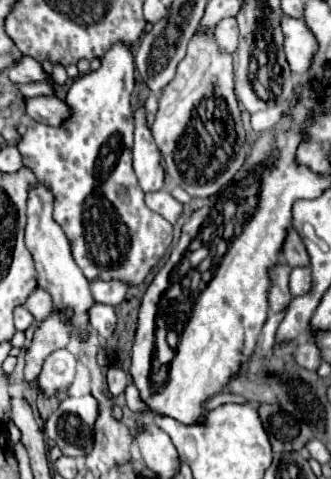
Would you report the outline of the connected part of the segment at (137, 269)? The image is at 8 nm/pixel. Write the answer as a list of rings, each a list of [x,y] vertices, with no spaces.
[[[116,43],[104,57],[102,57],[102,65],[98,71],[92,71],[92,73],[86,73],[82,77],[78,77],[72,87],[68,89],[68,95],[66,95],[66,105],[70,107],[70,117],[62,121],[60,127],[50,127],[50,125],[44,125],[44,123],[38,123],[38,121],[30,121],[28,123],[28,131],[26,135],[18,141],[18,151],[24,159],[24,165],[38,177],[40,183],[44,183],[52,195],[54,195],[54,221],[62,227],[62,231],[66,233],[68,241],[70,241],[70,247],[72,247],[72,257],[76,261],[76,265],[82,269],[84,277],[92,283],[92,281],[124,281],[128,287],[134,283],[134,287],[138,287],[140,283],[144,283],[146,275],[150,273],[150,269],[154,265],[160,263],[160,259],[164,257],[166,249],[170,247],[172,243],[172,225],[158,213],[154,213],[152,209],[146,207],[144,203],[144,191],[140,189],[138,185],[138,179],[134,175],[134,169],[132,169],[132,133],[134,133],[134,123],[132,123],[132,105],[130,105],[130,97],[132,97],[132,91],[134,91],[134,57],[130,53],[130,49],[126,49],[122,43]]]

